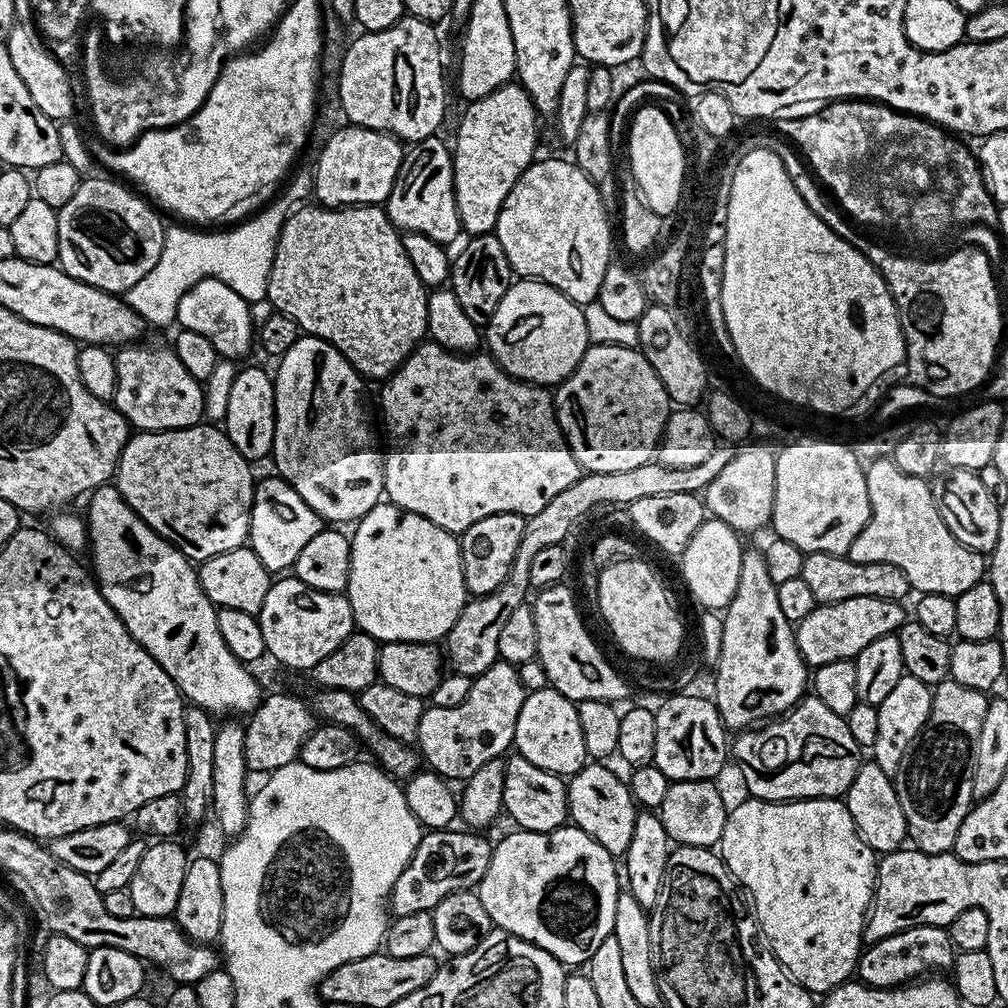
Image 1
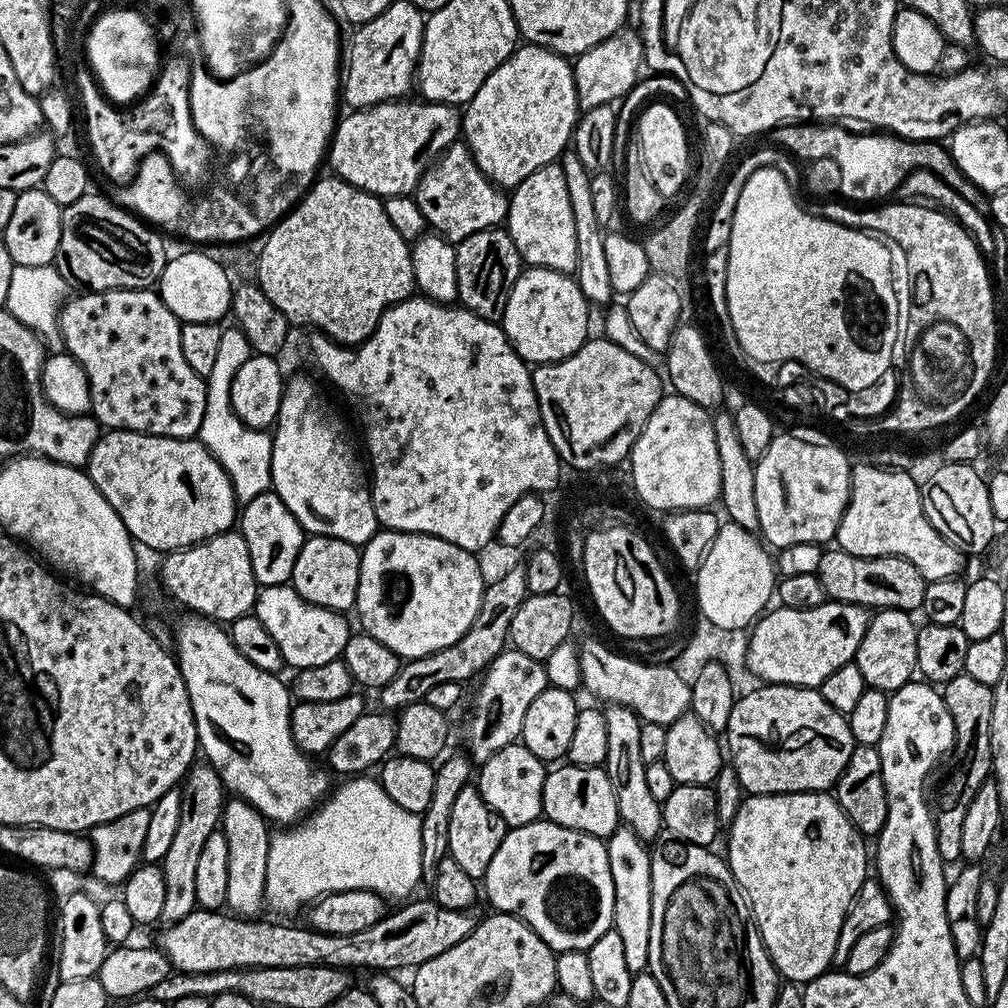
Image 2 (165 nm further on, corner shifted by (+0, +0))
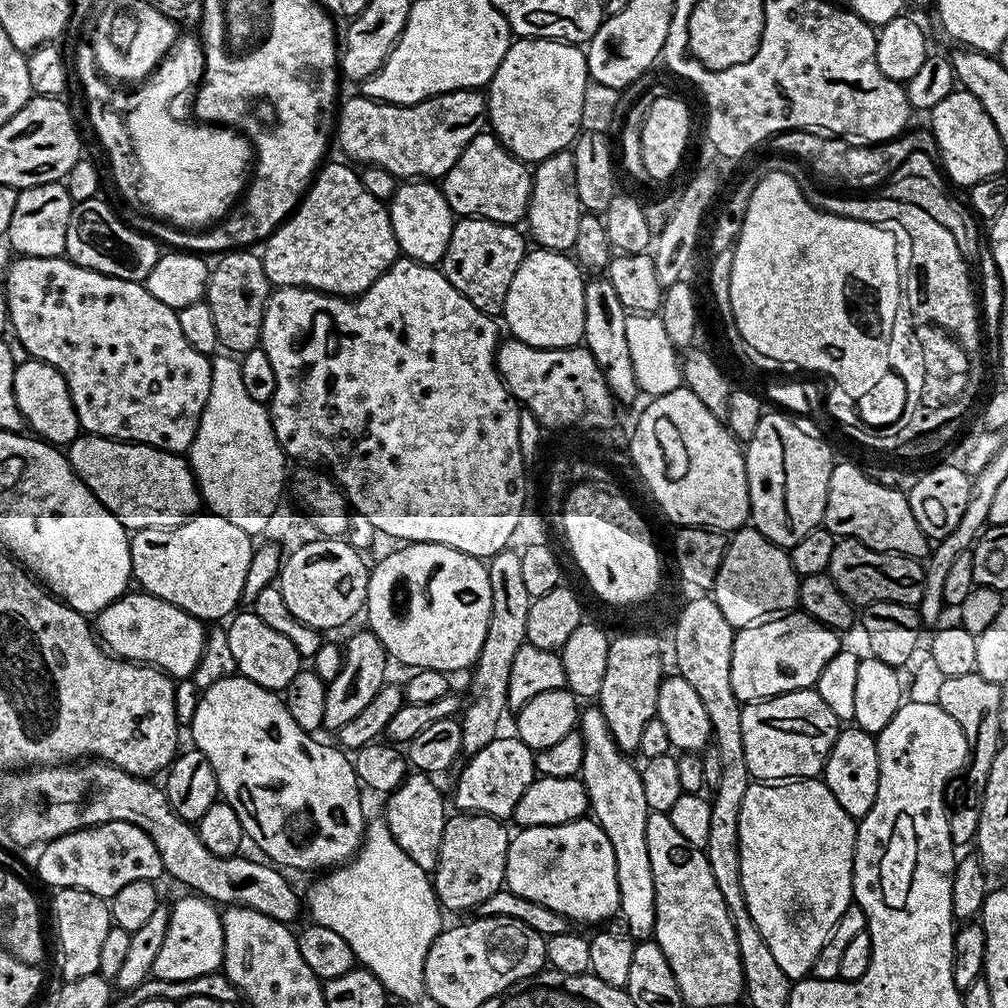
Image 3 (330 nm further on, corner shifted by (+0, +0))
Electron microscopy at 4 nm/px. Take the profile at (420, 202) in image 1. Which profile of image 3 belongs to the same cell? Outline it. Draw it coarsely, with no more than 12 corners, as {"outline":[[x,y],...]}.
{"outline":[[492,131],[442,187],[453,217],[516,226],[532,172]]}

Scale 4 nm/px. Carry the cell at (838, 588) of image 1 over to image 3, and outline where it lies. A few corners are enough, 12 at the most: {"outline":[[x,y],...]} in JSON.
{"outline":[[837,539],[827,574],[853,606],[919,605],[924,564]]}

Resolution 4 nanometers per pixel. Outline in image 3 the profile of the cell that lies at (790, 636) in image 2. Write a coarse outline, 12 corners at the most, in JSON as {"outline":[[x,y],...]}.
{"outline":[[803,614],[739,629],[730,686],[741,702],[812,688],[842,650]]}

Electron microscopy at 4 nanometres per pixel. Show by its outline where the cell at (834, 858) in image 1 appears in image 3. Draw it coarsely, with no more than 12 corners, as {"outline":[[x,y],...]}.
{"outline":[[820,778],[752,782],[742,890],[788,979],[852,899],[857,821]]}

